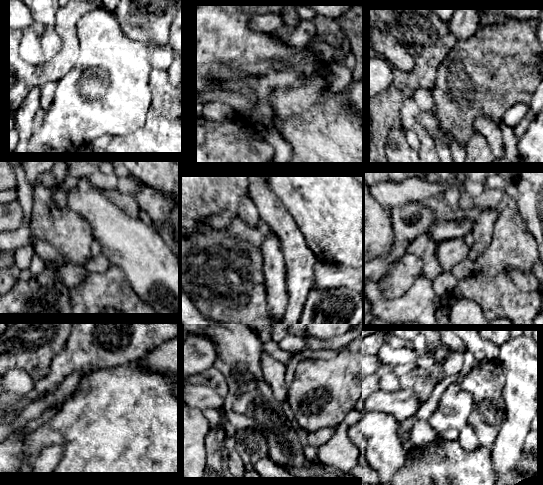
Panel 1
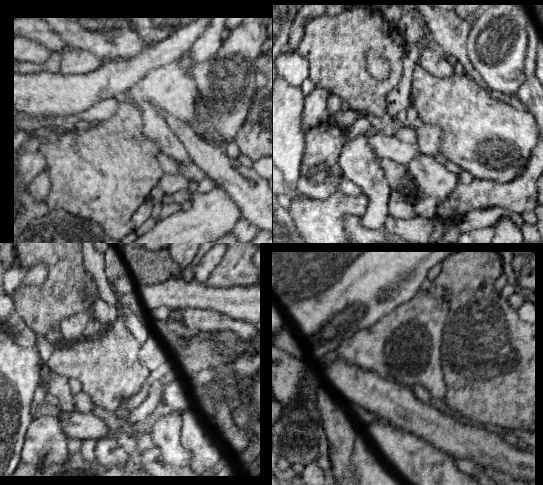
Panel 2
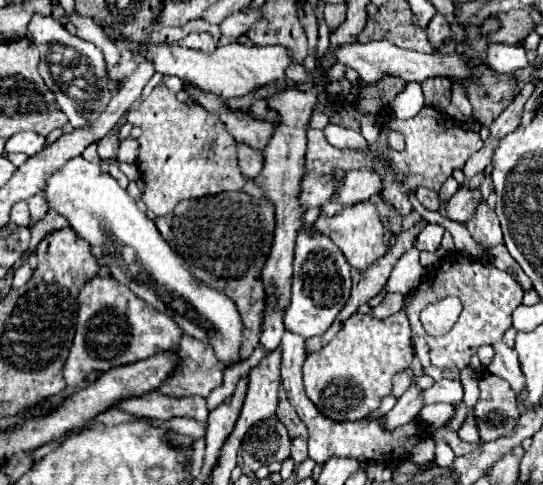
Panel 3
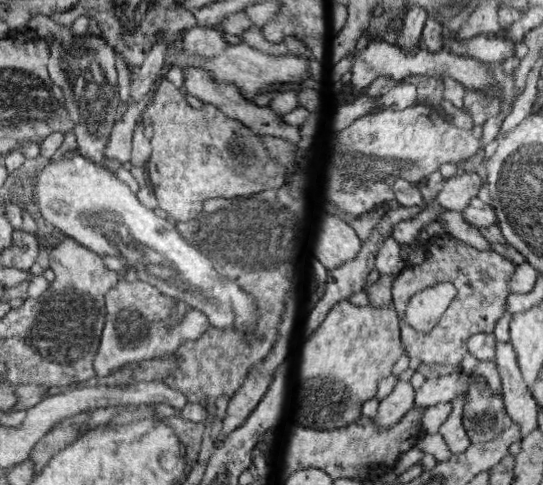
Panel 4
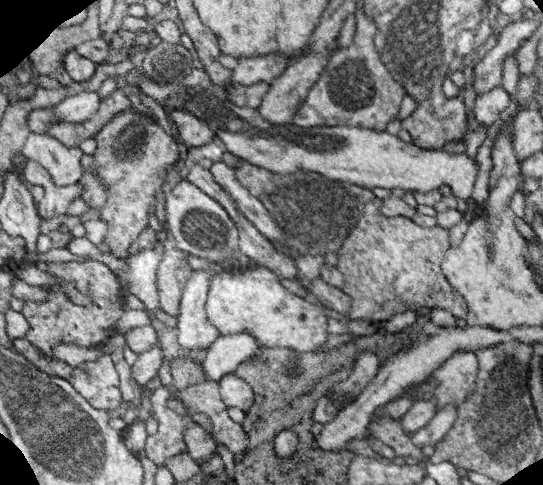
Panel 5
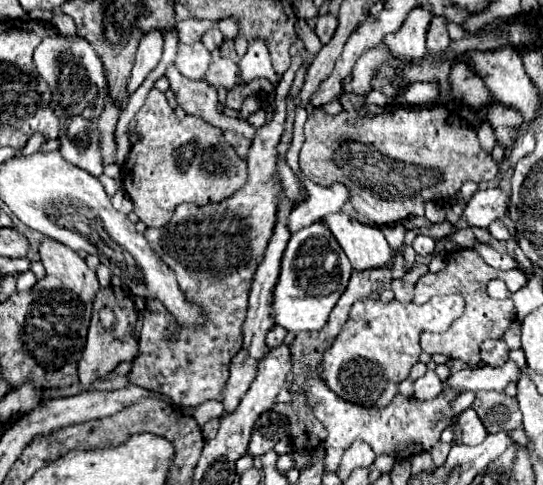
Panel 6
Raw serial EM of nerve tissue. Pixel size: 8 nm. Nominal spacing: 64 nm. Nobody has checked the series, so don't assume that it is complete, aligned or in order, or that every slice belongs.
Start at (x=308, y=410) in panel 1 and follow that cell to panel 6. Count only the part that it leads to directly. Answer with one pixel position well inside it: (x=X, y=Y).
(x=365, y=367)

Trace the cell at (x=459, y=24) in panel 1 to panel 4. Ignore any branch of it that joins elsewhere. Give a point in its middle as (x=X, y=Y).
(x=431, y=38)

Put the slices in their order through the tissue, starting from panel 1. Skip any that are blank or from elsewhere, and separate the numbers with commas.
1, 5, 2, 3, 4, 6

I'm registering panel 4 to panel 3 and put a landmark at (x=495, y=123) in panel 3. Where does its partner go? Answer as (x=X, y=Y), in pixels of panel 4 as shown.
(x=487, y=116)

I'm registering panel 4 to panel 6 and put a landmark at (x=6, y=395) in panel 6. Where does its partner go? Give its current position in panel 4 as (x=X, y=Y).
(x=24, y=383)

